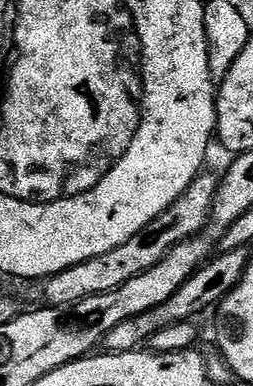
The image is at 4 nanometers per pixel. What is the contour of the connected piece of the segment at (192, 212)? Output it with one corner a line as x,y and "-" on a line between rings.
203,172
195,178
193,184
179,196
152,224
148,224
128,244
120,244
112,252
104,252
104,256
88,260
84,264
76,264
59,274
52,274
41,283
45,305
69,308
75,302
84,300
93,294
112,292
120,288
128,280
148,272
148,268
156,266
160,259
180,242
197,238
206,229
210,220
212,203
216,198
216,178
209,172

